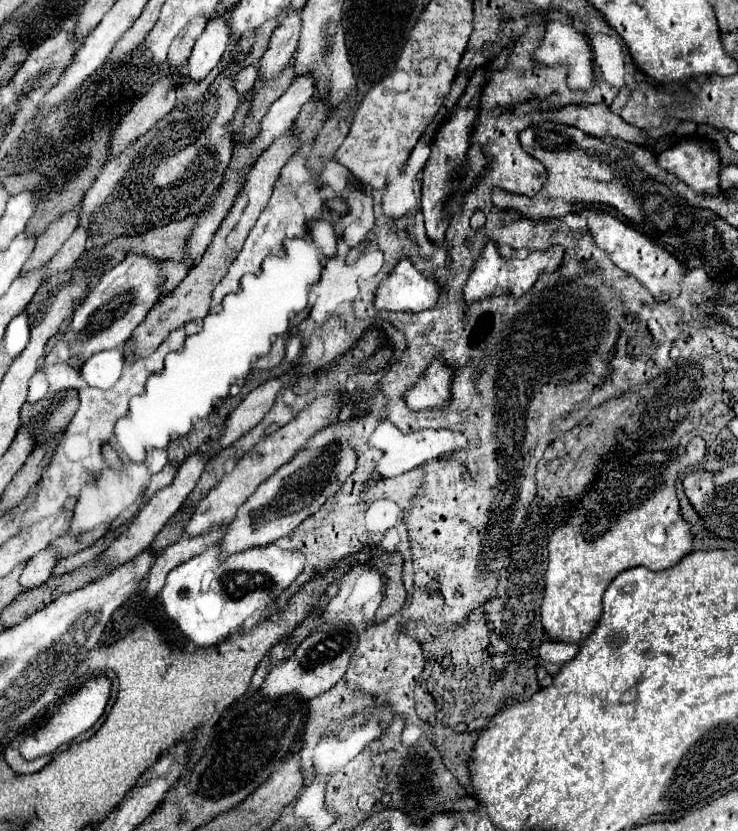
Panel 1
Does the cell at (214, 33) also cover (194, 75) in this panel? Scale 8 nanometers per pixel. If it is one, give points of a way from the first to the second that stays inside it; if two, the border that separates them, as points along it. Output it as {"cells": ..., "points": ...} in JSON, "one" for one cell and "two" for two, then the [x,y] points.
{"cells":"one","points":[[208,60]]}

